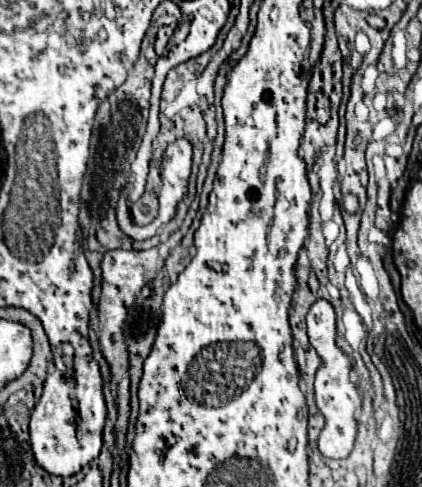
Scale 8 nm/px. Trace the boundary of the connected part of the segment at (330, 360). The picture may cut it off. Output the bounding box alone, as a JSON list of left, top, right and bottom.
[307,300,363,458]

